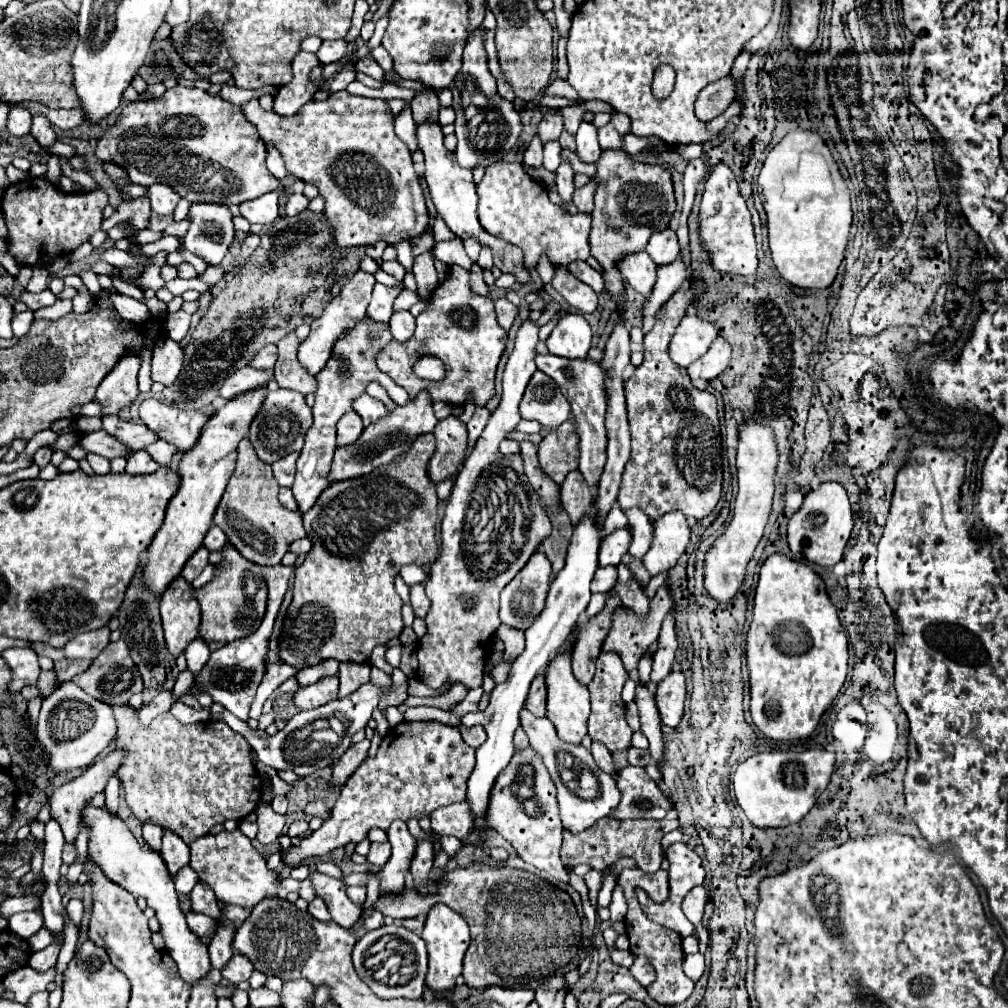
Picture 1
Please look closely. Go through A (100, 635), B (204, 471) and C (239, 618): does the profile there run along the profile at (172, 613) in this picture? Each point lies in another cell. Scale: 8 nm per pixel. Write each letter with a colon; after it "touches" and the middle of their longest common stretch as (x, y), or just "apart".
A: apart
B: touches (168, 585)
C: touches (200, 611)

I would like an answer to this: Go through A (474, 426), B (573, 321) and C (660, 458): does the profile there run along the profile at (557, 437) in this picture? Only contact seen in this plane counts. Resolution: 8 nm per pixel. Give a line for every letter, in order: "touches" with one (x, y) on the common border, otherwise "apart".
A: apart
B: apart
C: apart

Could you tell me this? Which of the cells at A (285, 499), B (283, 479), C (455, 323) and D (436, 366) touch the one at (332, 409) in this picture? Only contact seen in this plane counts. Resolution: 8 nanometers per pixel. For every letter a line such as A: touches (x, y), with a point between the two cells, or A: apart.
A: touches (294, 498)
B: touches (296, 468)
C: touches (389, 375)
D: apart

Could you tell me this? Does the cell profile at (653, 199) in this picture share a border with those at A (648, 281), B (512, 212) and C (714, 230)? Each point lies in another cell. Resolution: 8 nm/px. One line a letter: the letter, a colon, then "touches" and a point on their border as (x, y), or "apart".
A: touches (624, 255)
B: touches (589, 234)
C: apart

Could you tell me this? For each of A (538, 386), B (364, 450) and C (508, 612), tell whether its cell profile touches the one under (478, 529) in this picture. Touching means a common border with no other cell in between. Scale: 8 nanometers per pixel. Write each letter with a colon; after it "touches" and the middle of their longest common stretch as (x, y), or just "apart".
A: touches (522, 396)
B: apart
C: touches (508, 583)

